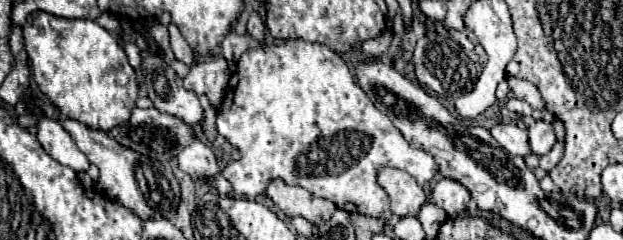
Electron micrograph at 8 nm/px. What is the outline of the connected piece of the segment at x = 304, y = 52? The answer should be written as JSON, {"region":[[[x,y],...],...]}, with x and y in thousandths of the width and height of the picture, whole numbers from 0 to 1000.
{"region":[[[459,167],[456,183],[437,183],[421,208],[395,208],[379,267],[379,300],[350,450],[347,542],[385,633],[385,667],[366,683],[356,733],[372,758],[382,808],[398,825],[424,808],[437,750],[453,742],[462,775],[485,775],[498,808],[523,825],[562,892],[584,892],[623,925],[629,908],[626,833],[604,767],[604,700],[632,692],[652,708],[674,775],[690,758],[703,717],[697,658],[681,625],[661,617],[626,492],[587,408],[555,258],[526,192],[491,167]]]}

